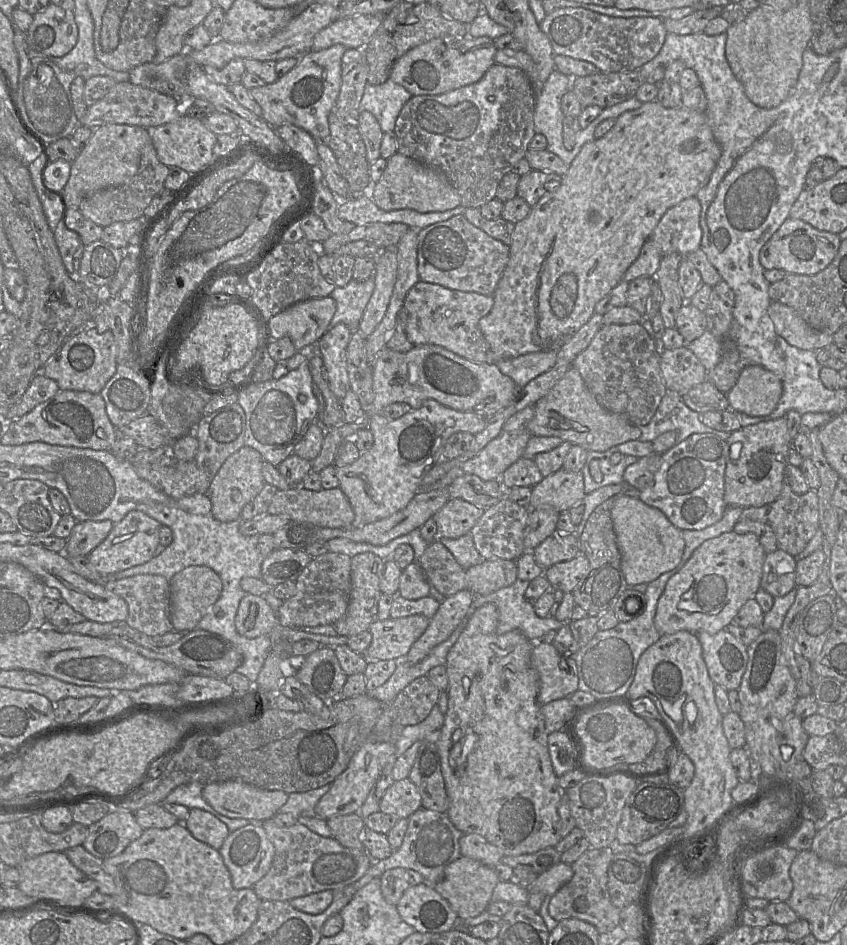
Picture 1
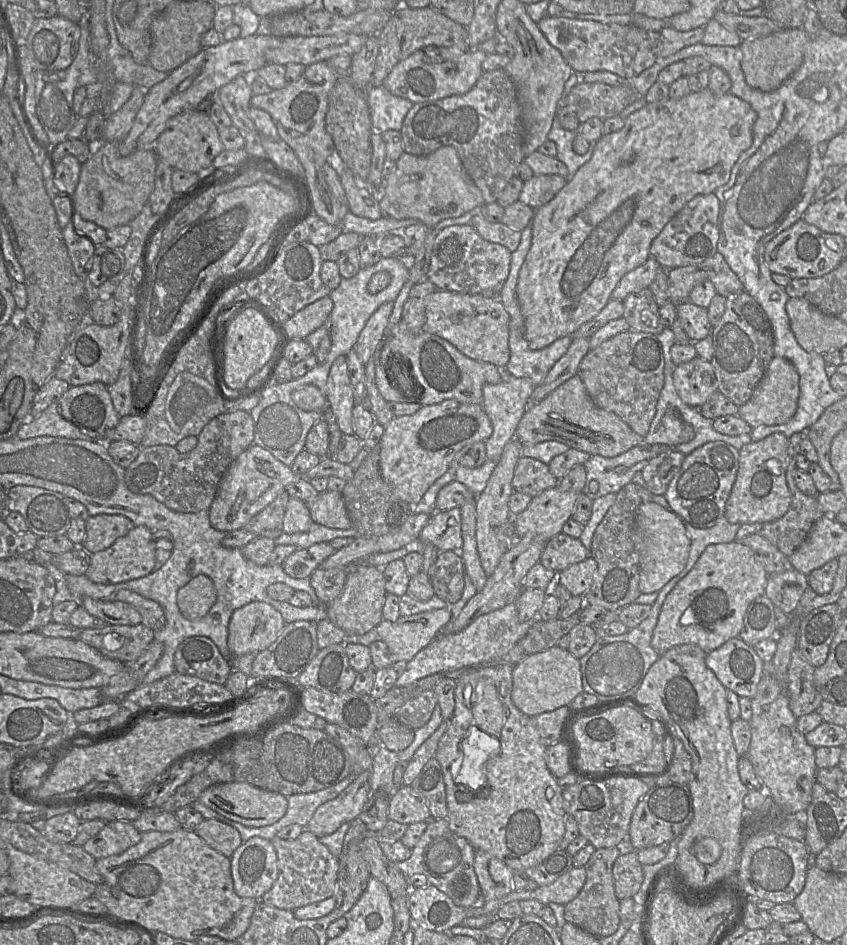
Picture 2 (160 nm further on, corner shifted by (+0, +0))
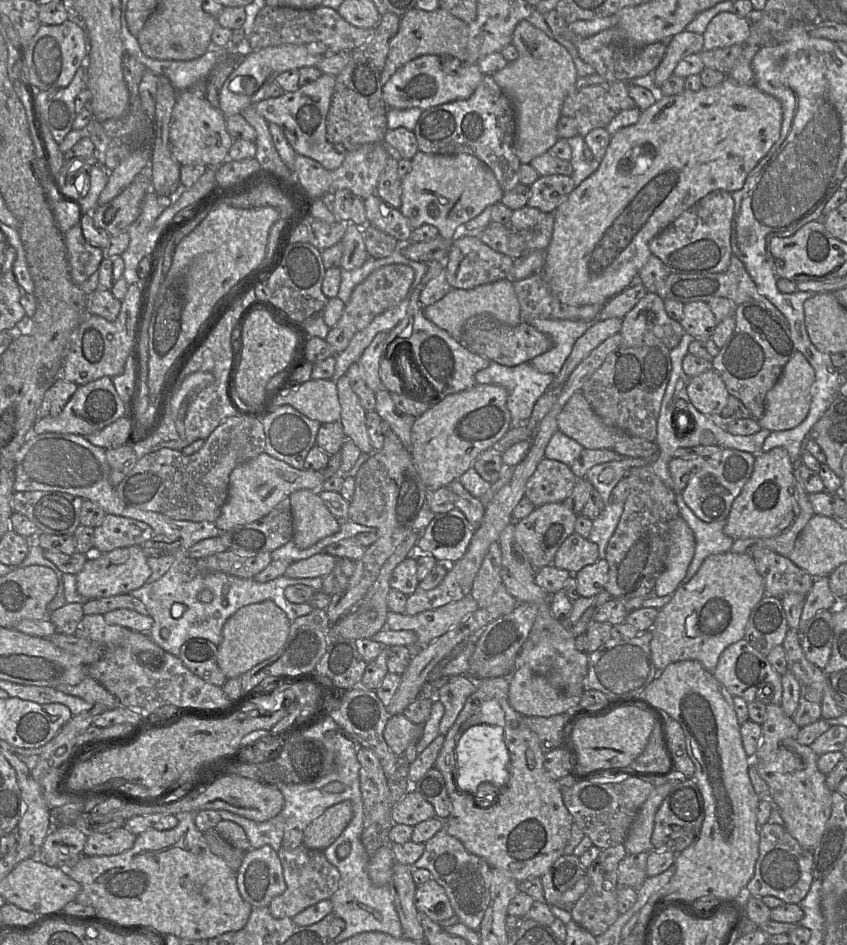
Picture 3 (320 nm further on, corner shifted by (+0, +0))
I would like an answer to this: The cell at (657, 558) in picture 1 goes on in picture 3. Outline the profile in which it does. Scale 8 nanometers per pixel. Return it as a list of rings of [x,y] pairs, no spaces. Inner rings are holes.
[[[681,516],[672,519],[666,568],[653,589],[658,596],[672,595],[683,584],[695,547],[696,539],[687,522]]]

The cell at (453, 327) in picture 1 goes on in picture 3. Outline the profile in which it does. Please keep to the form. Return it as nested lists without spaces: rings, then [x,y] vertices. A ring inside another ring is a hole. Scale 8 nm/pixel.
[[[490,316],[471,317],[464,325],[461,343],[470,351],[505,366],[517,366],[549,351],[554,342],[550,336],[537,330],[529,323],[516,326],[499,323]]]

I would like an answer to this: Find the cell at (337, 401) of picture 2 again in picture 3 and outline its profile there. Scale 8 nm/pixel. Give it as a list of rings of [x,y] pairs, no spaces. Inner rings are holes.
[[[346,374],[336,381],[338,398],[341,405],[341,418],[346,438],[352,440],[362,452],[372,454],[371,445],[366,427],[366,410],[361,405],[359,397],[352,390]]]

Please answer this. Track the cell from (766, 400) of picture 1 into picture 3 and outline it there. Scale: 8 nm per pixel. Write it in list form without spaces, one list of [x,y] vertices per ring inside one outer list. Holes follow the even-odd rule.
[[[795,351],[784,366],[782,374],[775,386],[767,393],[765,411],[761,419],[757,420],[761,428],[770,431],[784,431],[795,428],[807,417],[811,387],[815,380],[815,371],[805,356]]]

